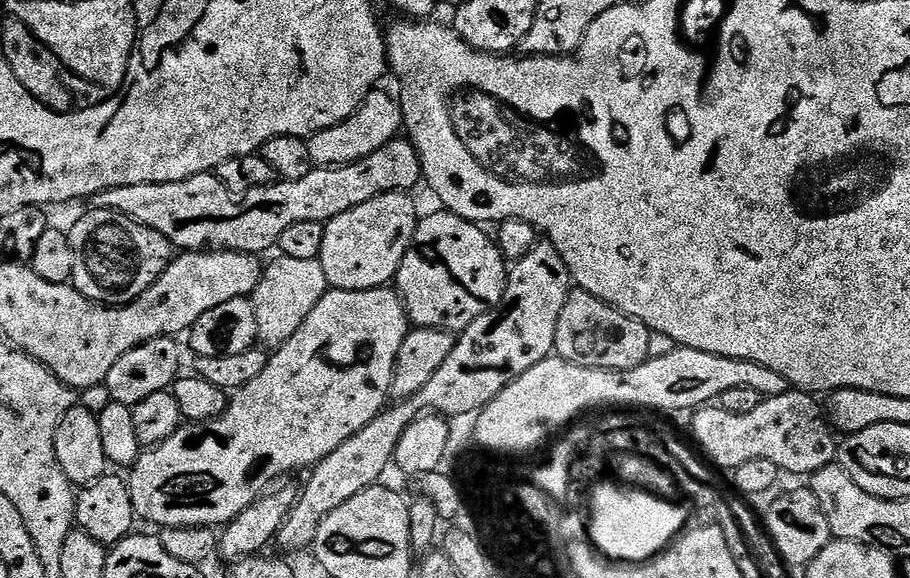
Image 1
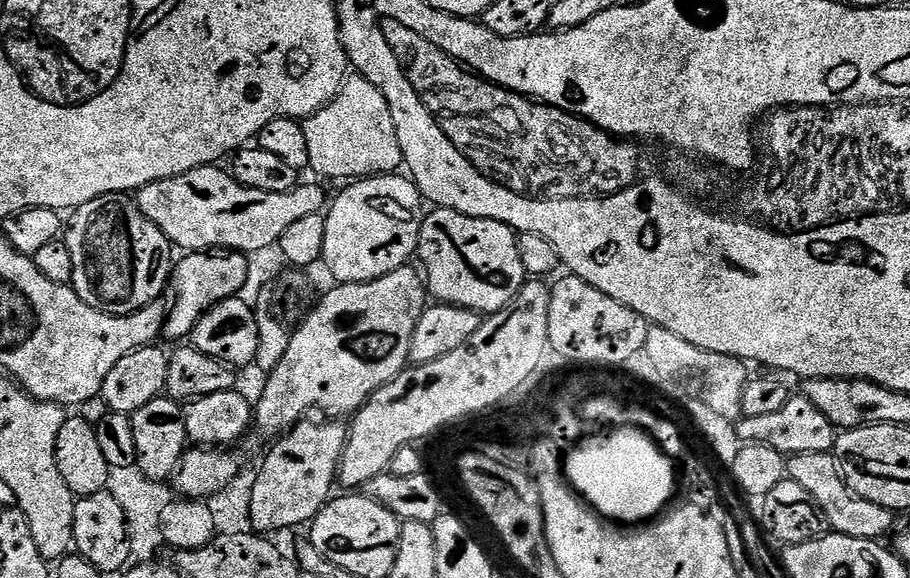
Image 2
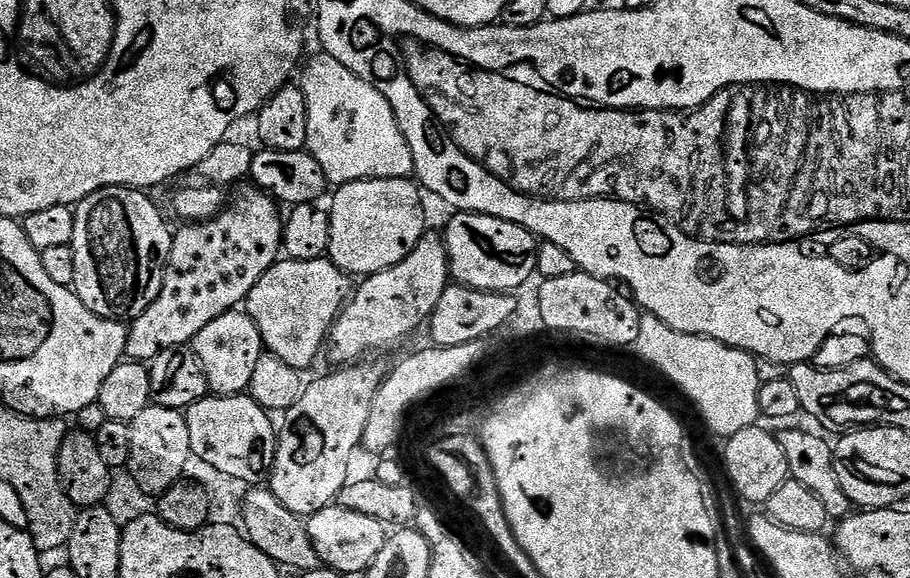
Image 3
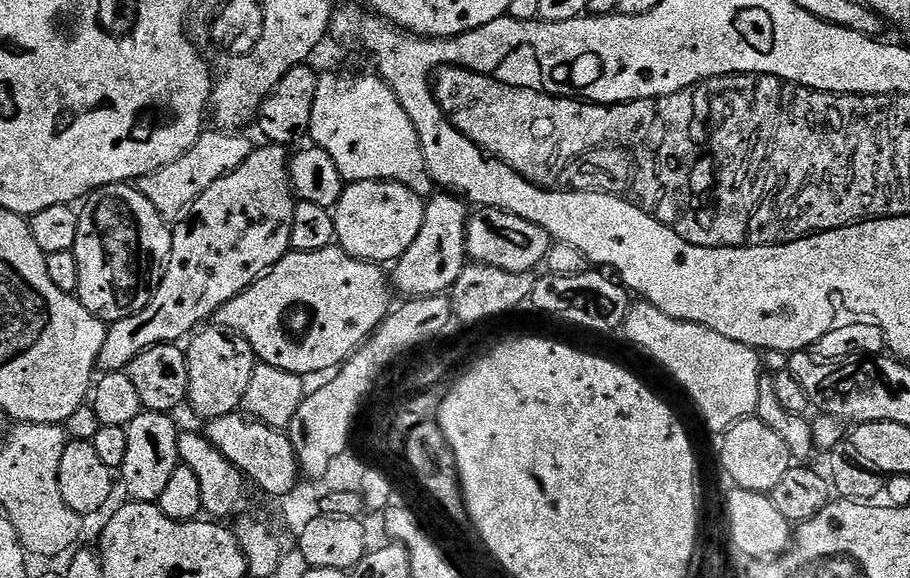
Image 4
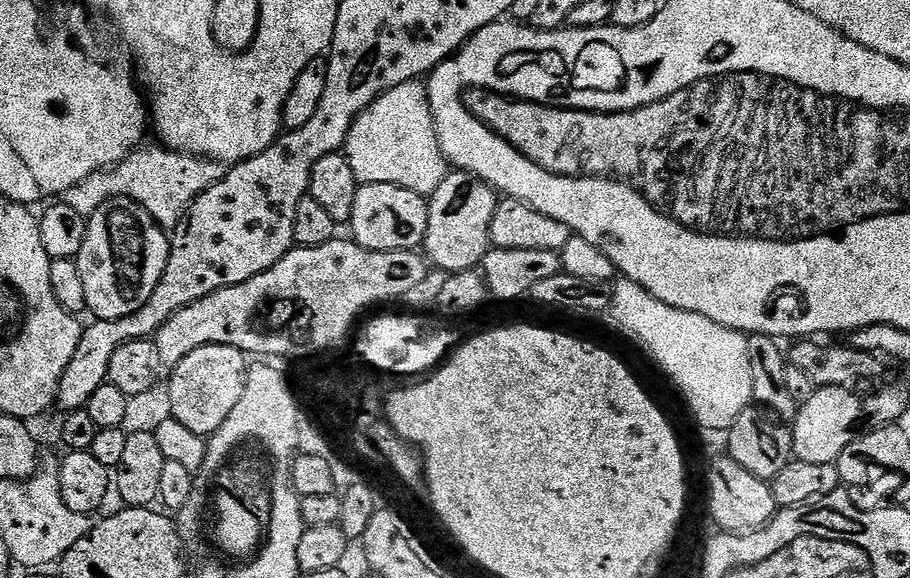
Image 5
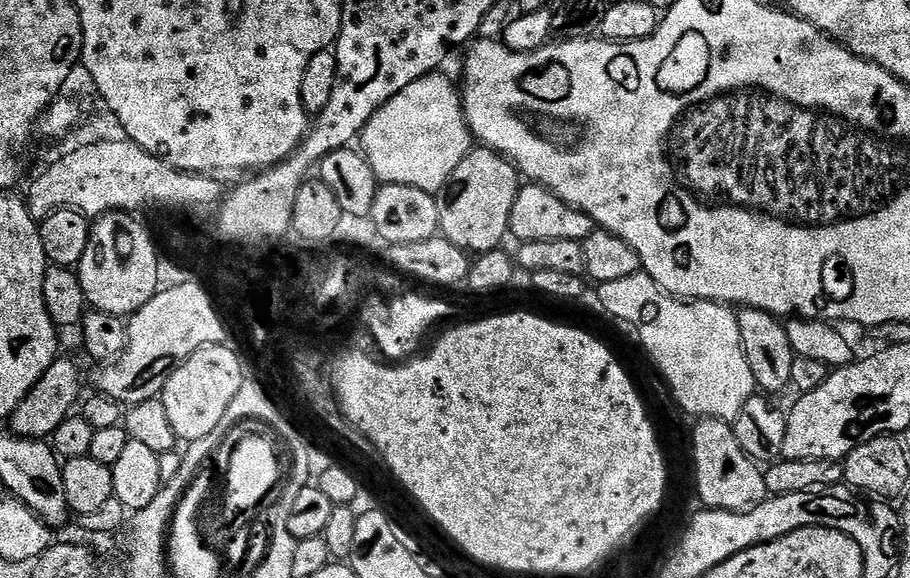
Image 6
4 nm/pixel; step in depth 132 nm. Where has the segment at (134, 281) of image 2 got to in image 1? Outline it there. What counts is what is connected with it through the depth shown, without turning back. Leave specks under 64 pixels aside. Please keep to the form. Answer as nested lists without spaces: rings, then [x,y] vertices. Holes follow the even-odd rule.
[[[92,208],[68,232],[74,250],[71,285],[87,300],[105,306],[119,306],[136,300],[168,269],[174,246],[158,230],[150,230],[117,212]]]

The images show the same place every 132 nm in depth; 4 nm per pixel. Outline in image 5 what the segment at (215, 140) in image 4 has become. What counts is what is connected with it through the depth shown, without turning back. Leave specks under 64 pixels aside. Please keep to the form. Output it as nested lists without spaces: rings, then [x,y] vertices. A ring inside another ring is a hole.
[[[163,146],[148,147],[131,152],[120,164],[90,174],[90,178],[64,193],[63,203],[74,206],[78,214],[87,218],[94,214],[94,210],[98,210],[98,206],[123,198],[133,204],[140,204],[142,210],[149,212],[160,223],[161,228],[175,230],[178,225],[185,223],[189,206],[207,188],[224,178],[226,168],[218,160],[173,152]]]

